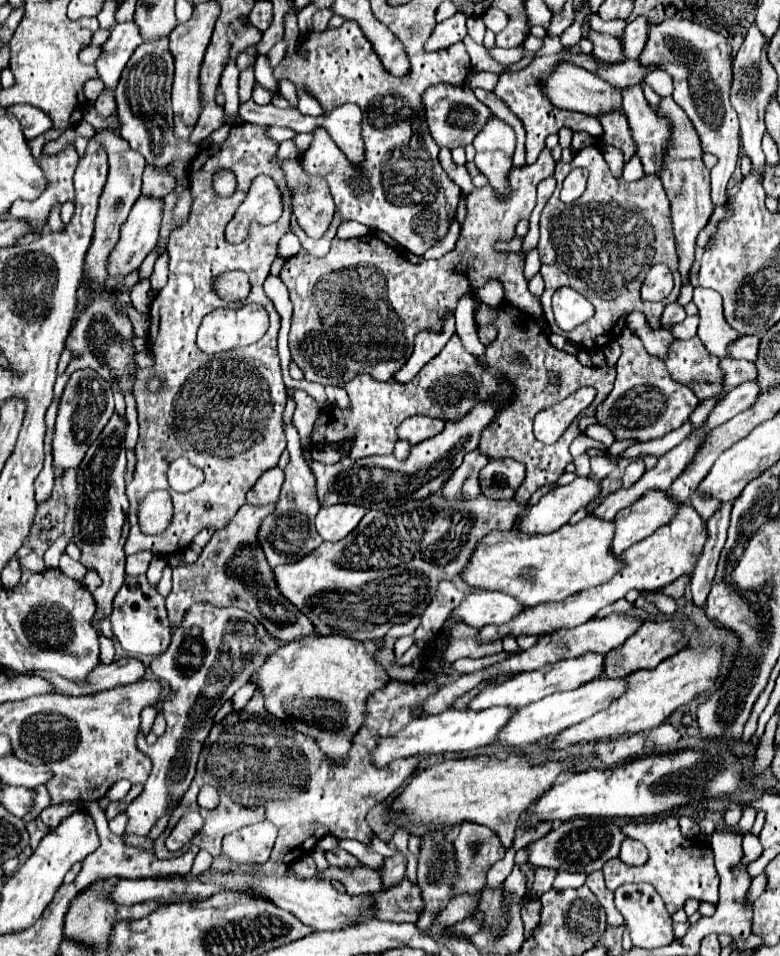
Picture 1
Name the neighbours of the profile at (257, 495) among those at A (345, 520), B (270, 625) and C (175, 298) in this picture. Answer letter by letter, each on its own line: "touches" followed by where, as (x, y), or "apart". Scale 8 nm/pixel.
A: apart
B: touches (259, 506)
C: touches (256, 480)

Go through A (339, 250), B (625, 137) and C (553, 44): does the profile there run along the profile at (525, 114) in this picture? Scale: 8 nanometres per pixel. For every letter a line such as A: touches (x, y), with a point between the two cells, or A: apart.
A: touches (537, 157)
B: touches (602, 127)
C: touches (551, 54)

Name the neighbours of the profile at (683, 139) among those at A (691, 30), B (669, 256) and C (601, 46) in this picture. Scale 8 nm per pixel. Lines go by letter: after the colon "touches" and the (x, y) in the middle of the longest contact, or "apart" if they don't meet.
A: touches (690, 121)
B: touches (672, 229)
C: apart

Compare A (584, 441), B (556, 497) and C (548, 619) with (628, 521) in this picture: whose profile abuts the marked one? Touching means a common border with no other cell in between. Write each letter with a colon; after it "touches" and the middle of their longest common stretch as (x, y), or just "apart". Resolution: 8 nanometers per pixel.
A: apart
B: apart
C: touches (653, 533)

